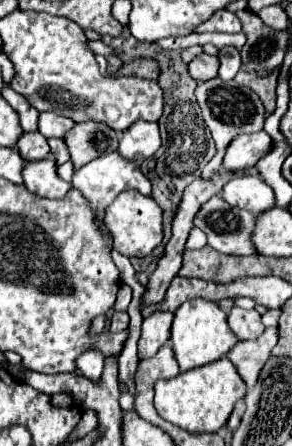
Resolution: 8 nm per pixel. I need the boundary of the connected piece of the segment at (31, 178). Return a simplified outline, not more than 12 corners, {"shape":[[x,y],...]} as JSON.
{"shape":[[53,155],[25,165],[25,187],[47,199],[73,189],[57,175]]}

